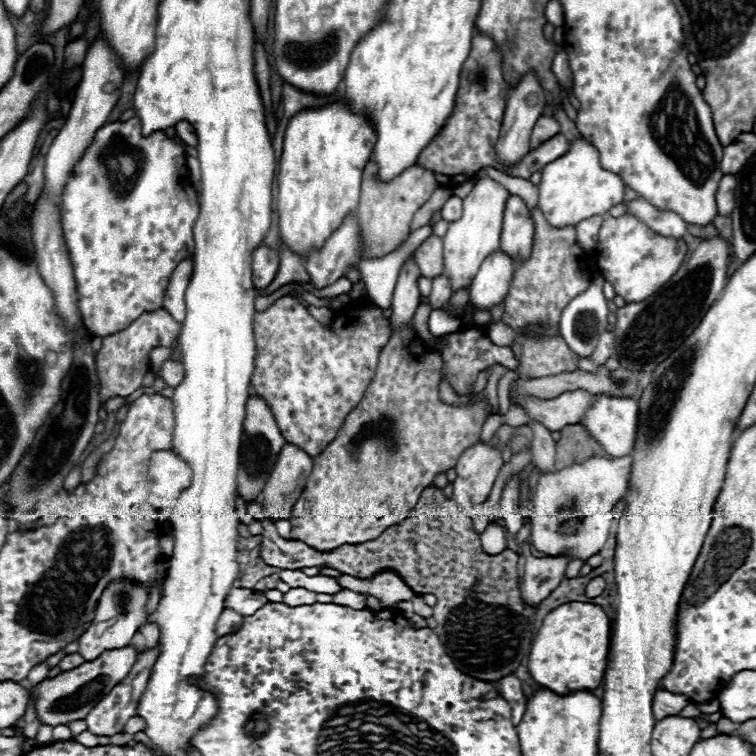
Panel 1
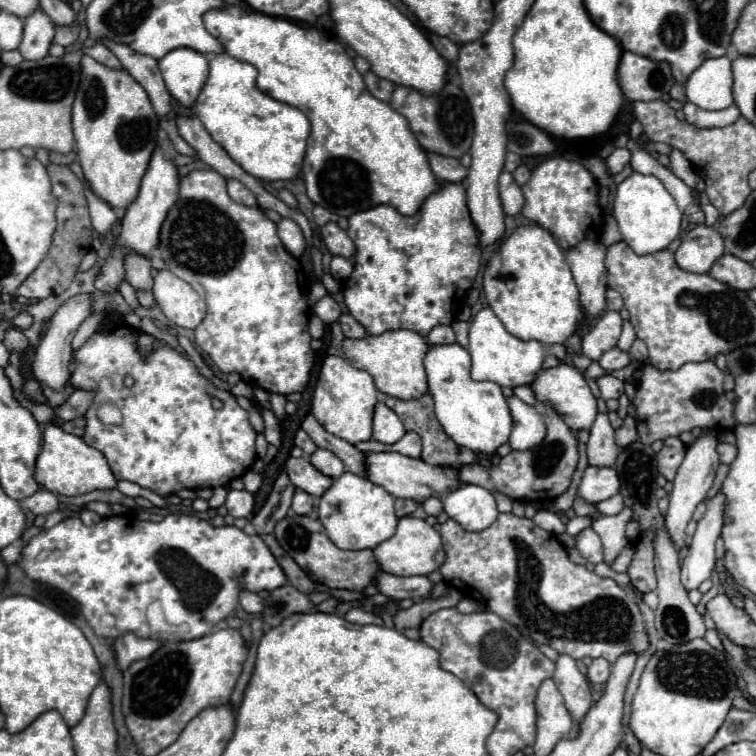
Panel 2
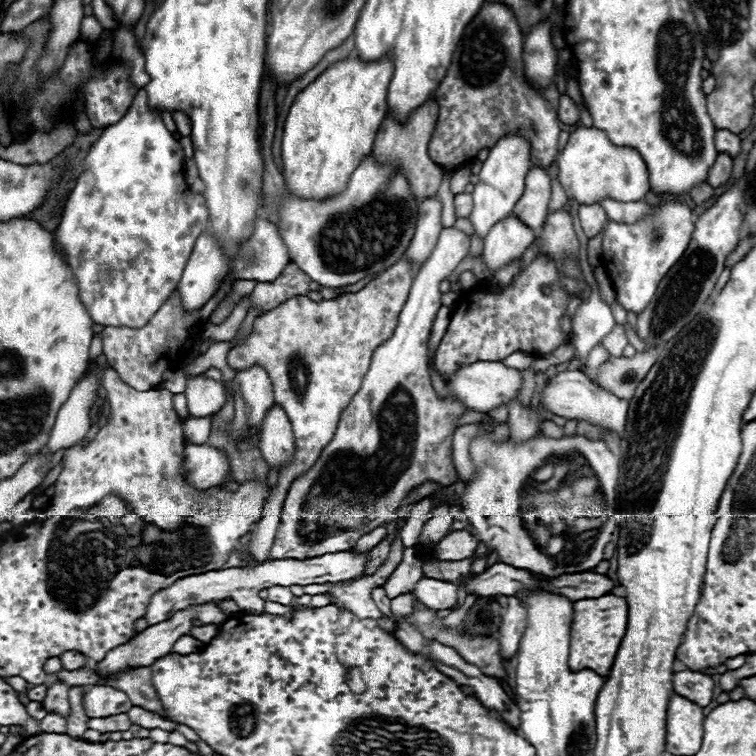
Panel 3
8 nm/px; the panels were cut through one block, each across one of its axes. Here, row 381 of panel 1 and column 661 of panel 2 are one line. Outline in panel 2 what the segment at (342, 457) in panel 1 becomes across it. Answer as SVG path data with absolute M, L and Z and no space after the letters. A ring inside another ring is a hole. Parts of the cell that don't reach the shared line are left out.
M712 360L698 364L690 362L684 364L680 370L666 372L644 364L634 398L638 440L644 444L652 444L668 436L680 436L682 432L692 428L734 428L734 404L726 400L722 380L724 374Z

